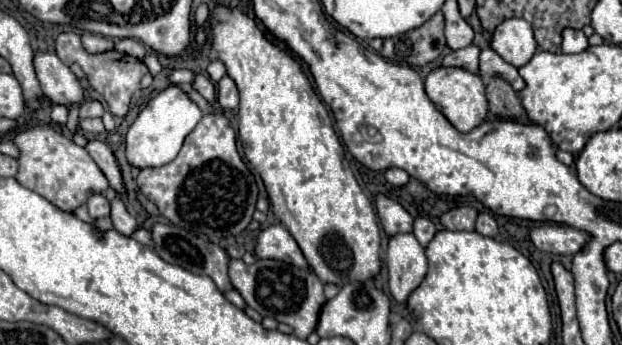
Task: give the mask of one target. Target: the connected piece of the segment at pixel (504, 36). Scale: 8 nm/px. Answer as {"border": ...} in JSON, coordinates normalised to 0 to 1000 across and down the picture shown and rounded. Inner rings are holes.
{"border":[[[812,55],[789,101],[789,142],[815,183],[838,194],[857,165],[863,142],[857,84],[850,67],[844,67],[844,55]]]}

